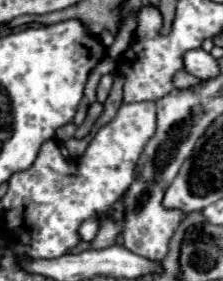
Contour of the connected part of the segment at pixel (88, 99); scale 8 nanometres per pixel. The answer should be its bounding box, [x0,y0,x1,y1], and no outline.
[73,55,115,125]

